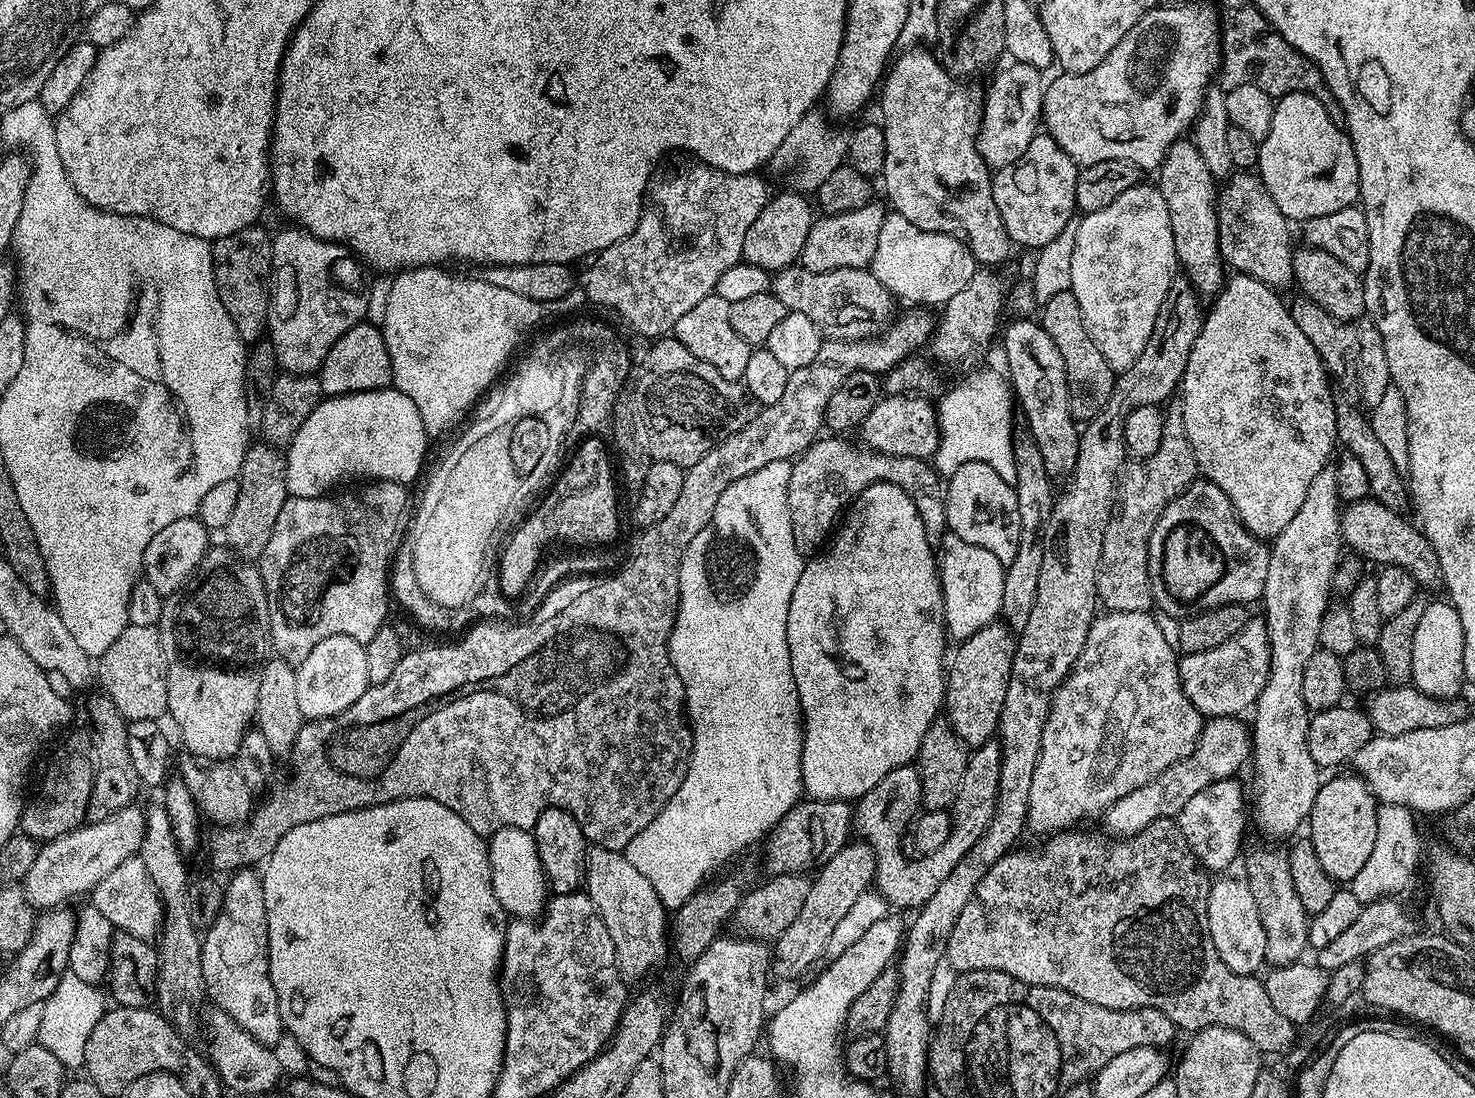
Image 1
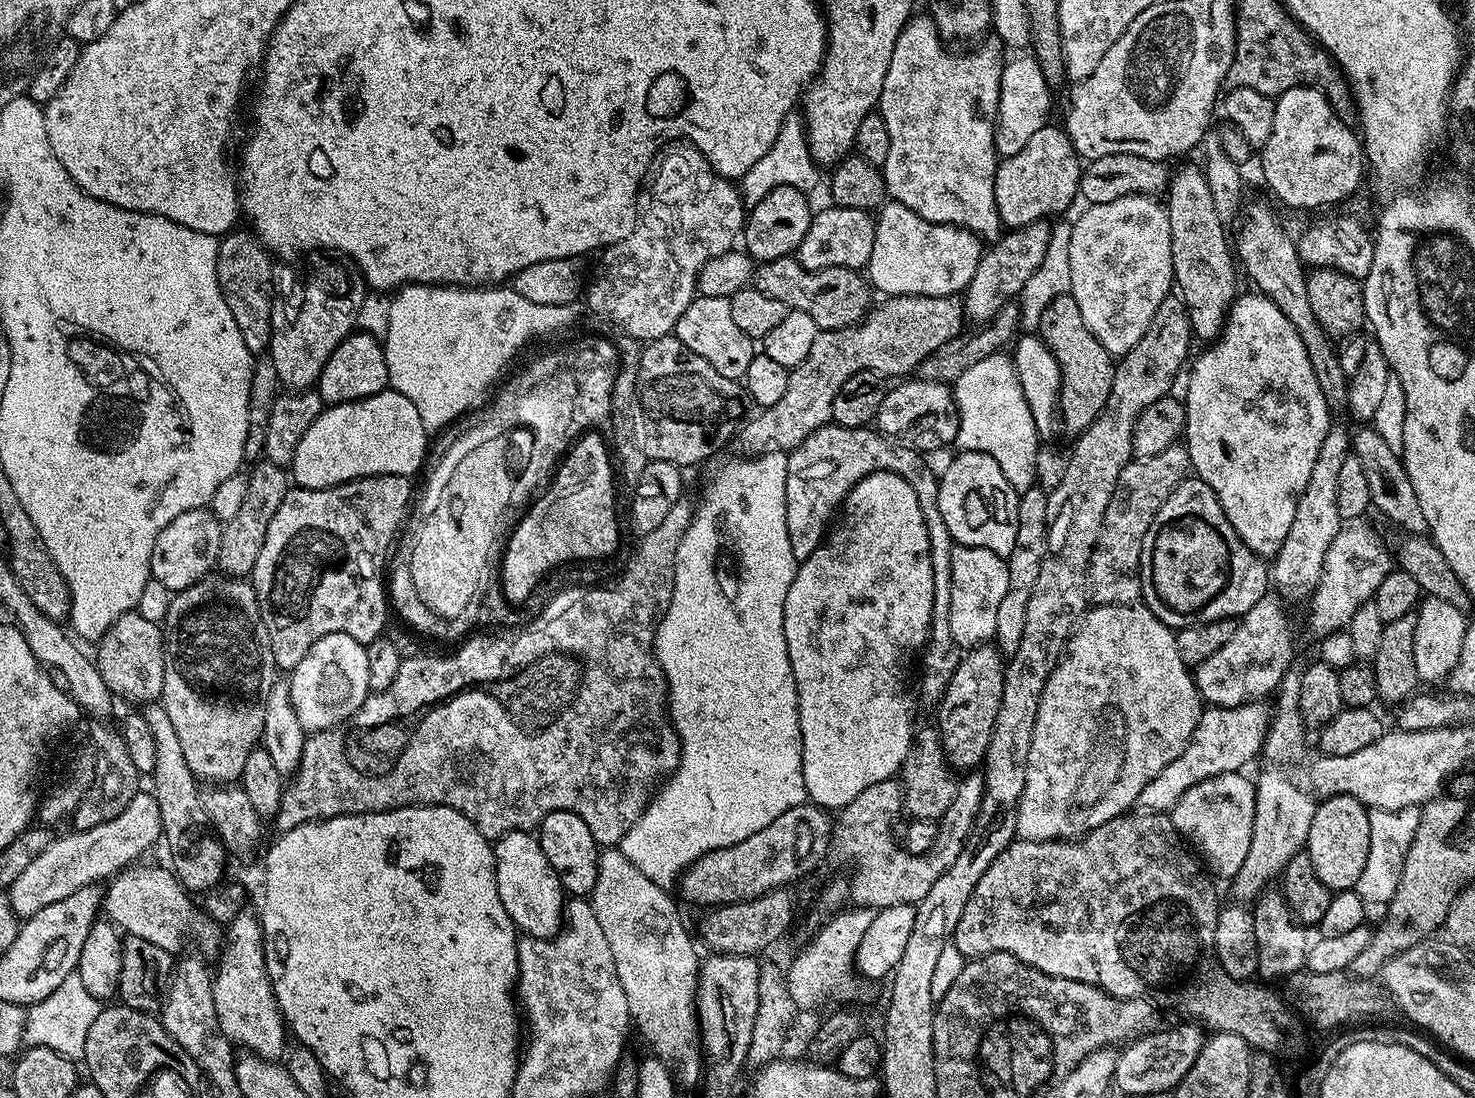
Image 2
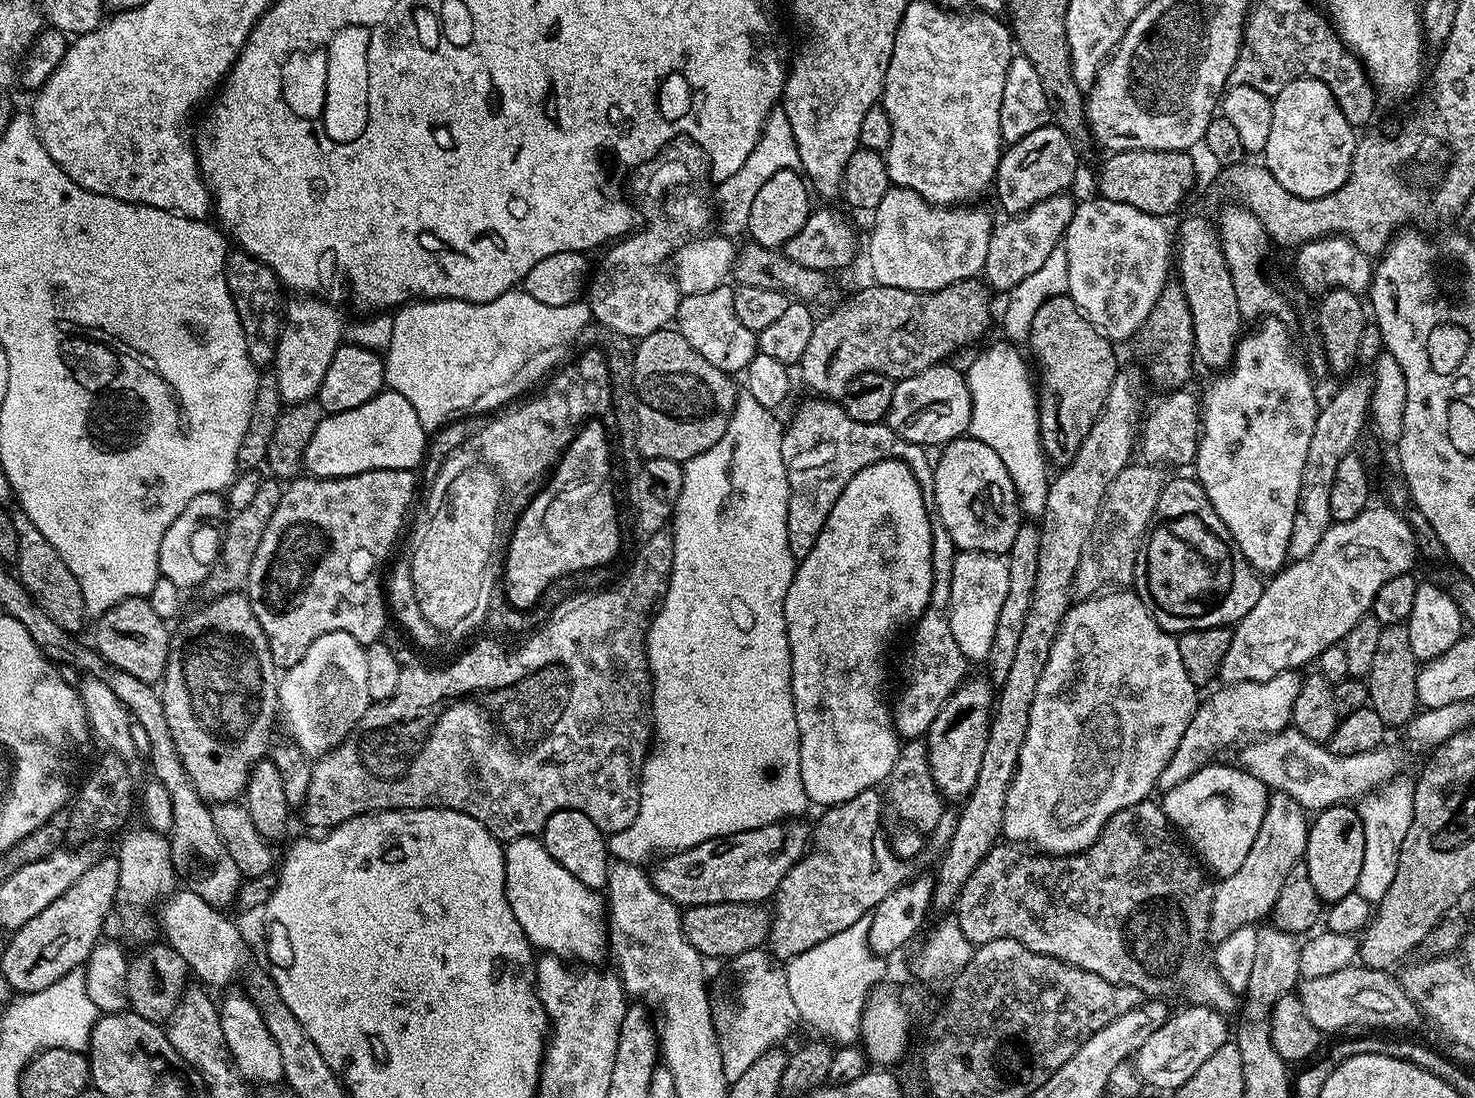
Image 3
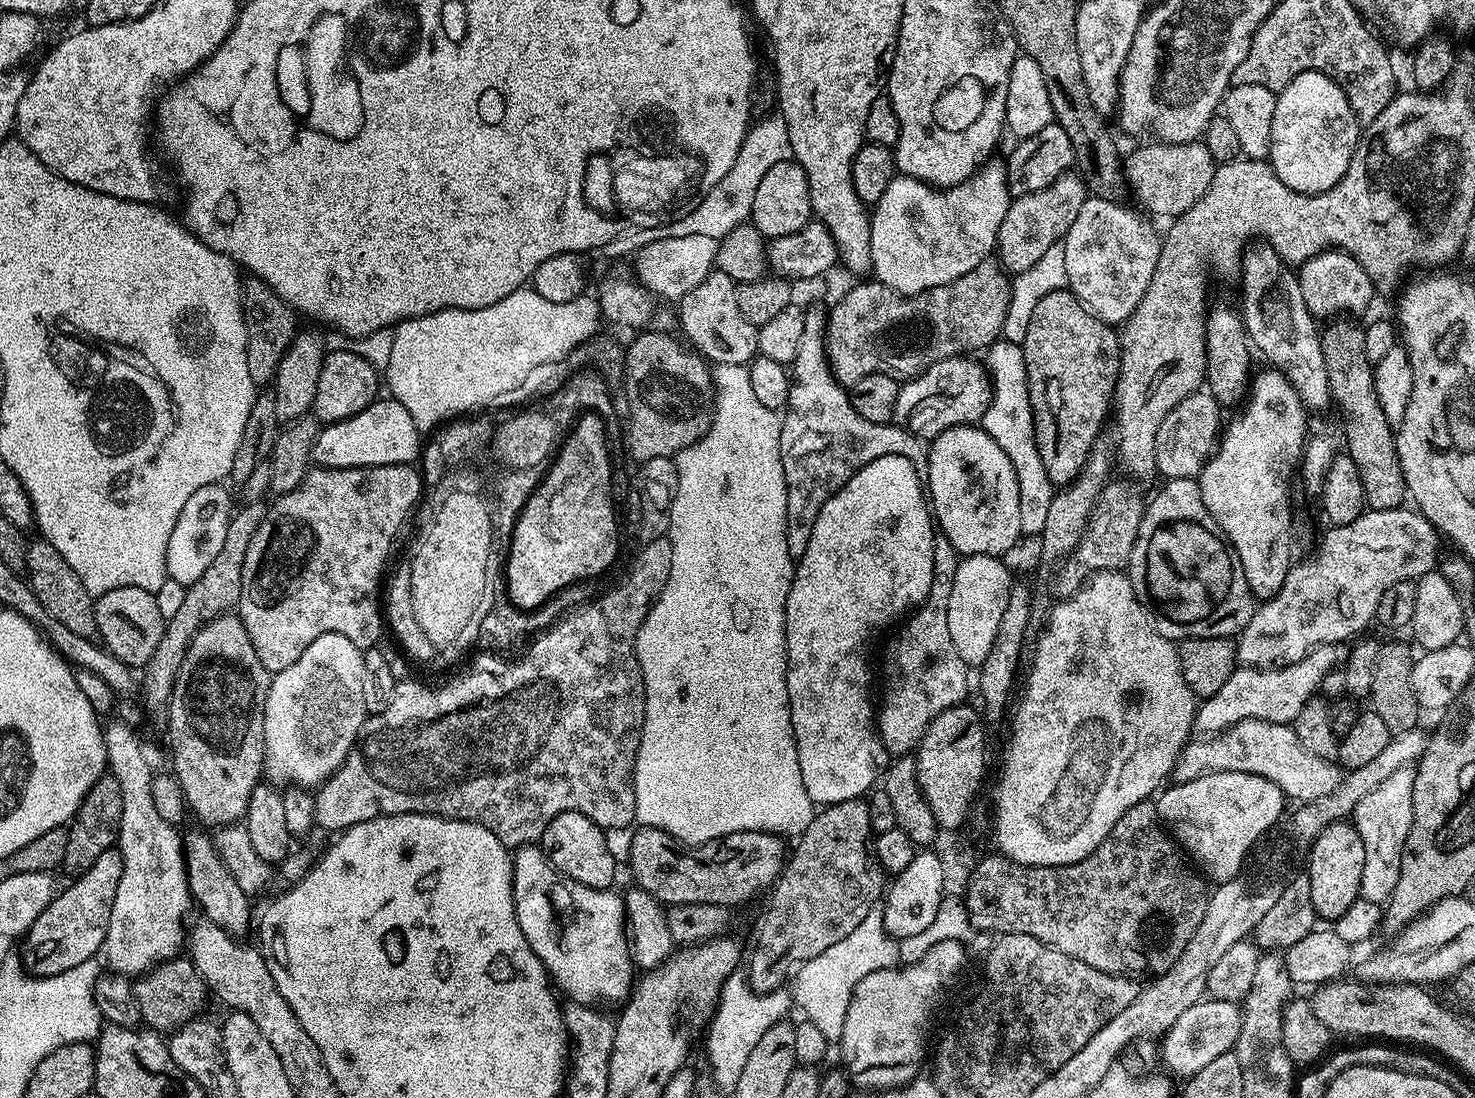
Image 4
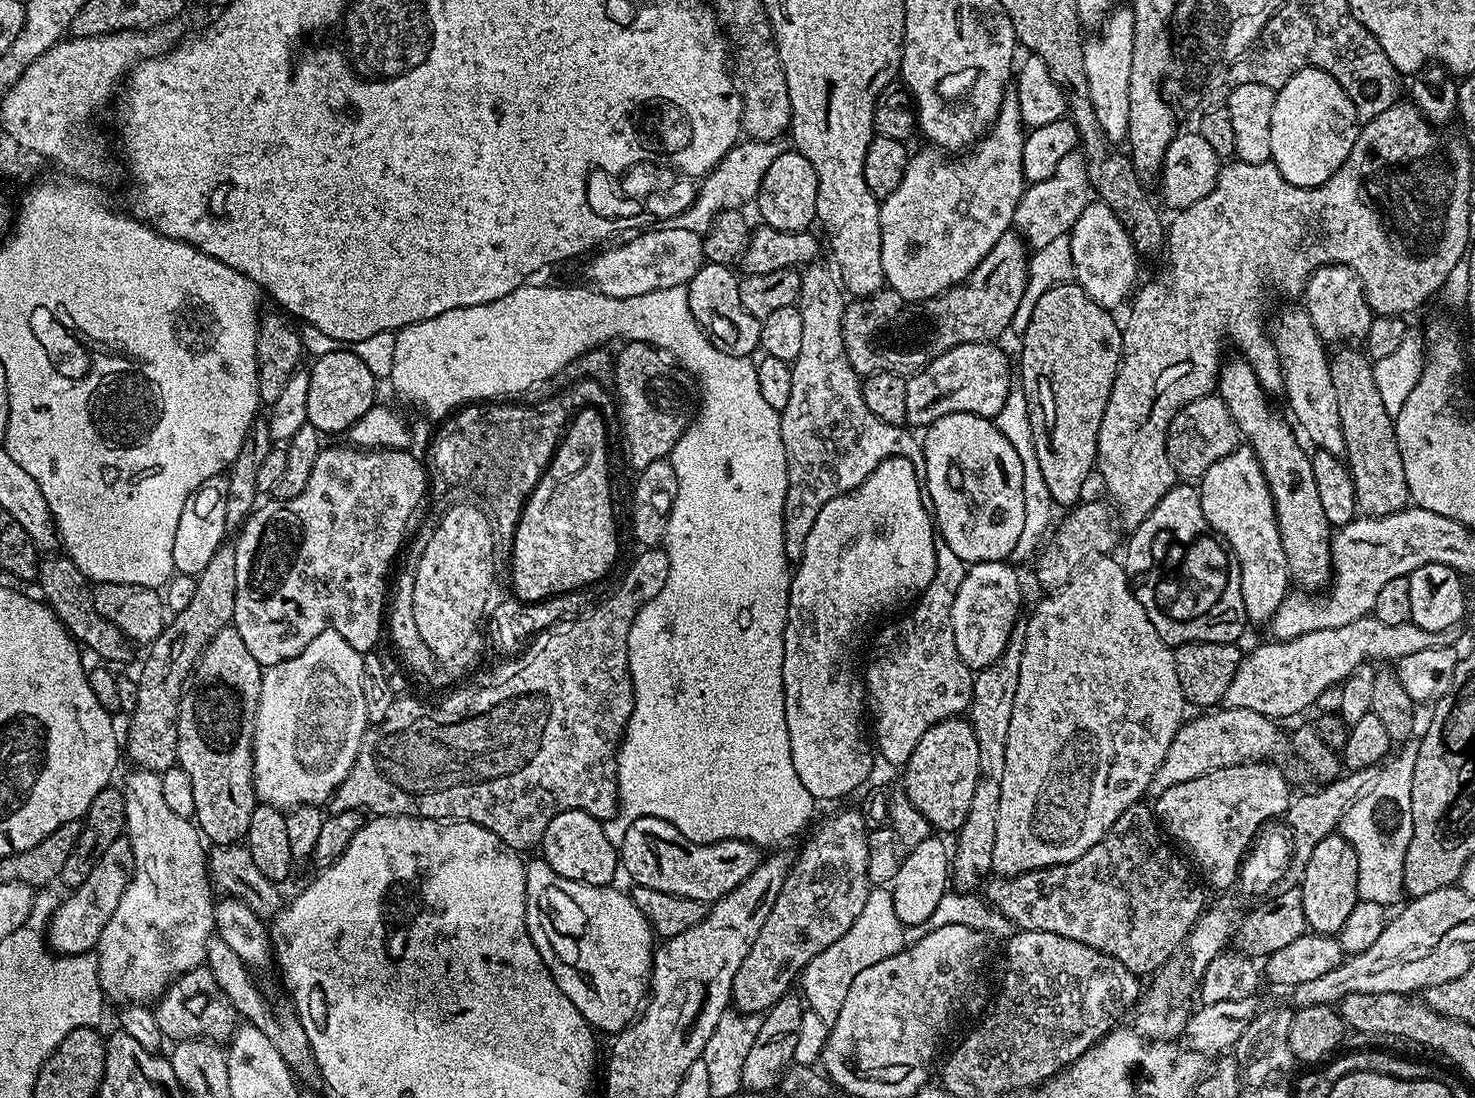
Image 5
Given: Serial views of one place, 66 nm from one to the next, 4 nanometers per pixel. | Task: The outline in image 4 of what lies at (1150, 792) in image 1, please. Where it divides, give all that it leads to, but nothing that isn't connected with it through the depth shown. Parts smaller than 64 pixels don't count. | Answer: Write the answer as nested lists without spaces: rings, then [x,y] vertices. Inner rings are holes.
[[[1322,644],[1292,664],[1268,668],[1237,667],[1230,678],[1222,682],[1222,690],[1199,701],[1195,731],[1200,734],[1215,734],[1243,720],[1291,724],[1300,707],[1313,699],[1315,692],[1312,691],[1323,682],[1324,675],[1339,662],[1340,650],[1337,645]]]

